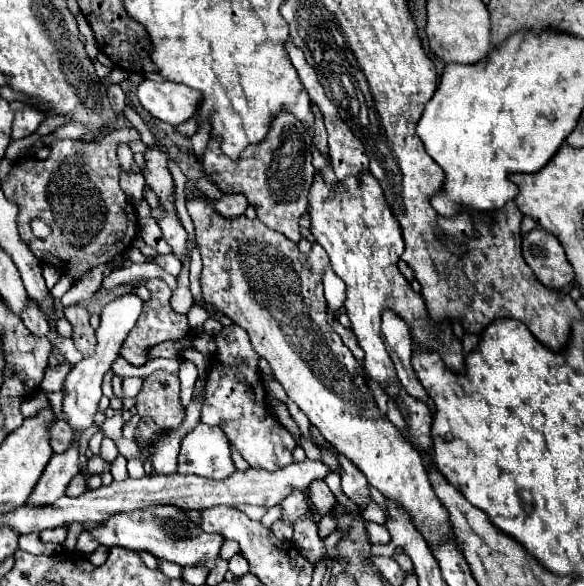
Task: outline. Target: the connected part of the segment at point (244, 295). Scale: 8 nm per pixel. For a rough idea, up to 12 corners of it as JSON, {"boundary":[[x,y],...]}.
{"boundary":[[189,199],[205,301],[319,433],[457,535],[421,453],[329,327],[327,253]]}

